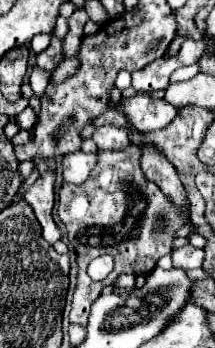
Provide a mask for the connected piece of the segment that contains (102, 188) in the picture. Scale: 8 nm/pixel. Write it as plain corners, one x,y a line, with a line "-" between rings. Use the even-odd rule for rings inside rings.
134,145
126,147
124,151
98,151
96,153
96,167
92,169
90,177
82,185
62,185
60,189
60,201
58,201
58,217
66,227
66,235
70,245
76,251
78,261
78,279
70,309
70,321
78,325
86,325
90,305
100,295
102,287
112,283
116,275
120,273
132,273
132,275
146,275
154,269
156,261
164,255
168,255
174,243
172,227
166,229
162,237
152,235
154,217
166,211
172,211
170,199
156,187
156,183
146,181
144,173
140,171
138,155
130,155
130,151
136,151
-
100,255
112,255
114,257
114,271
106,277
110,281
92,281
86,273
88,263
94,257

